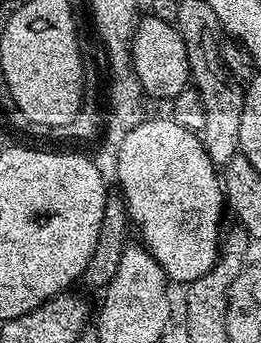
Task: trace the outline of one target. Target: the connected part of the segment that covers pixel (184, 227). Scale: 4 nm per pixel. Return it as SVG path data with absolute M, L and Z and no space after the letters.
M169 115L163 117L153 117L150 119L142 119L138 125L130 125L124 130L125 134L121 137L121 142L117 145L117 185L122 199L125 201L125 212L131 222L135 233L138 233L140 244L144 245L145 249L159 263L159 267L163 267L166 277L170 282L188 283L199 279L199 275L207 275L207 271L211 271L211 267L217 262L217 253L221 249L221 238L223 236L223 224L221 225L221 209L226 208L225 194L222 193L222 178L219 176L218 166L213 164L205 154L205 148L201 142L200 136L196 132L187 130L186 127L181 127L175 123Z

